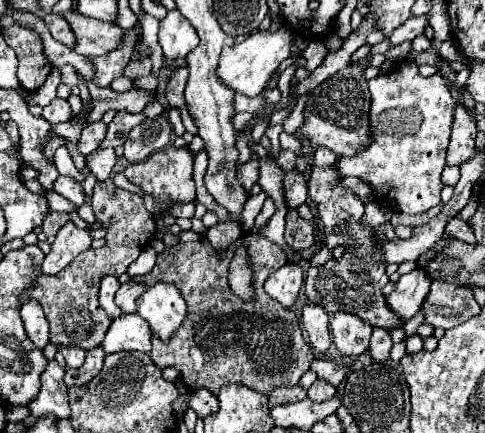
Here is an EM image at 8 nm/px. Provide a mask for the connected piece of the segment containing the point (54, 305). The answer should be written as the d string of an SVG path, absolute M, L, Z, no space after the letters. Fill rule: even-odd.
M112 180L98 182L92 194L92 208L96 220L102 228L108 228L104 248L90 248L80 254L76 260L68 264L56 276L38 276L34 284L20 294L20 304L28 300L36 300L44 308L44 316L50 324L50 342L56 346L78 346L82 350L92 350L102 344L102 338L112 324L112 318L98 304L98 284L104 276L122 276L126 268L138 258L148 240L156 232L156 224L152 222L152 214L146 212L146 206L140 196L120 190L112 184Z

